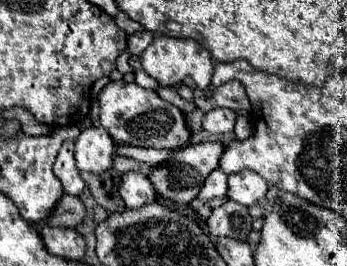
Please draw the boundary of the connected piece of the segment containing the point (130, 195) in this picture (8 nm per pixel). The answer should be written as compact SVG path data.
M139 172L123 174L117 192L123 198L127 208L139 208L143 204L151 204L155 202L155 196L157 196L151 182Z

